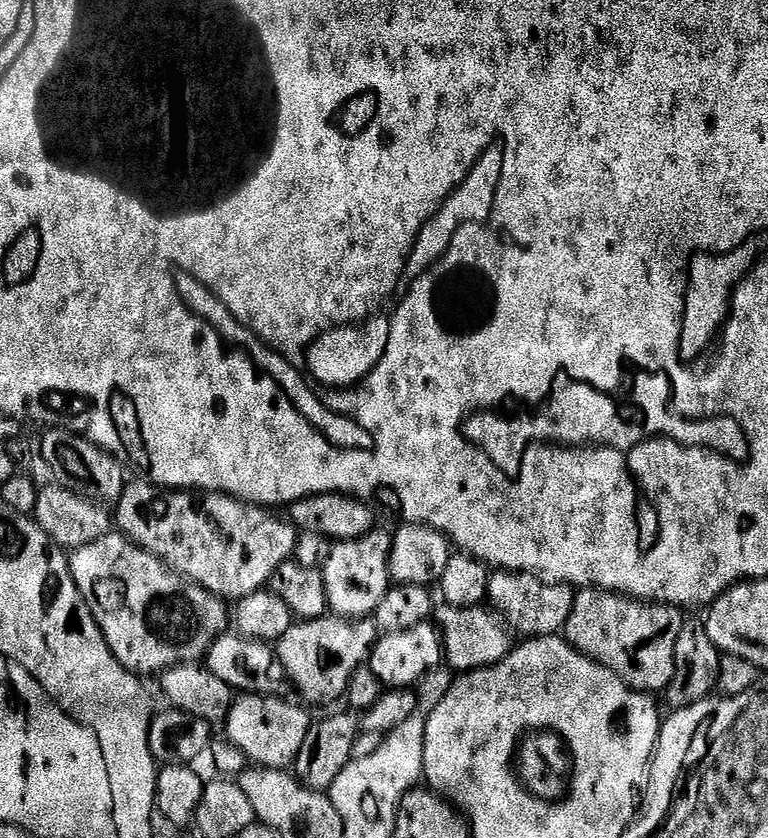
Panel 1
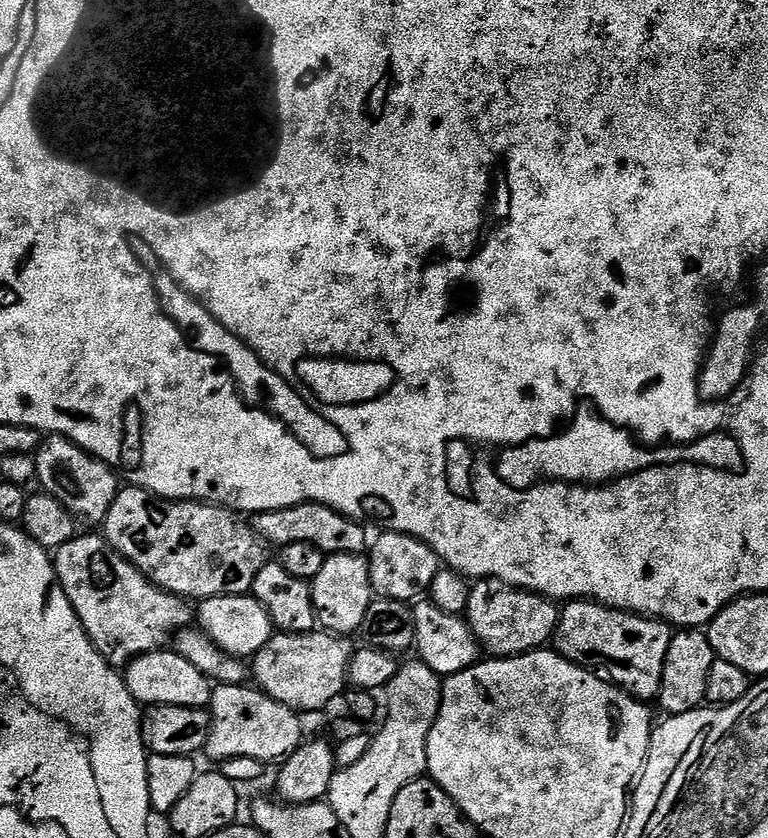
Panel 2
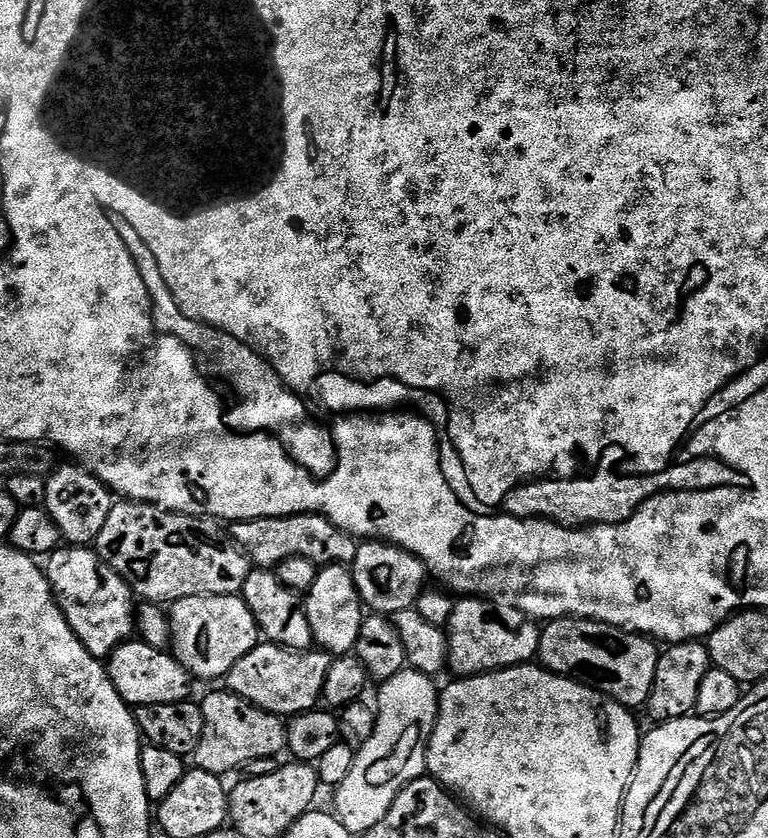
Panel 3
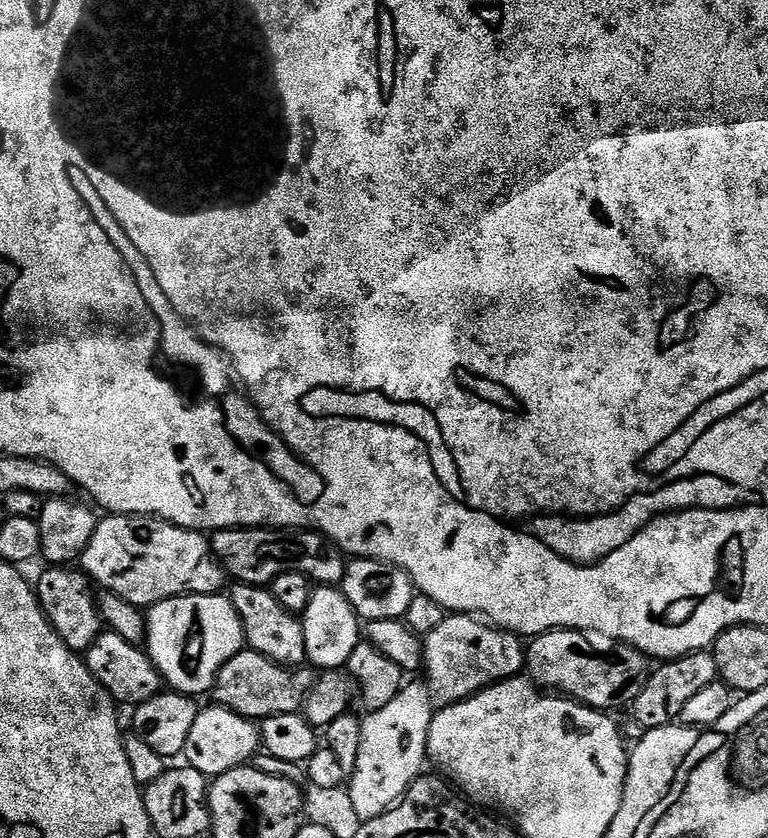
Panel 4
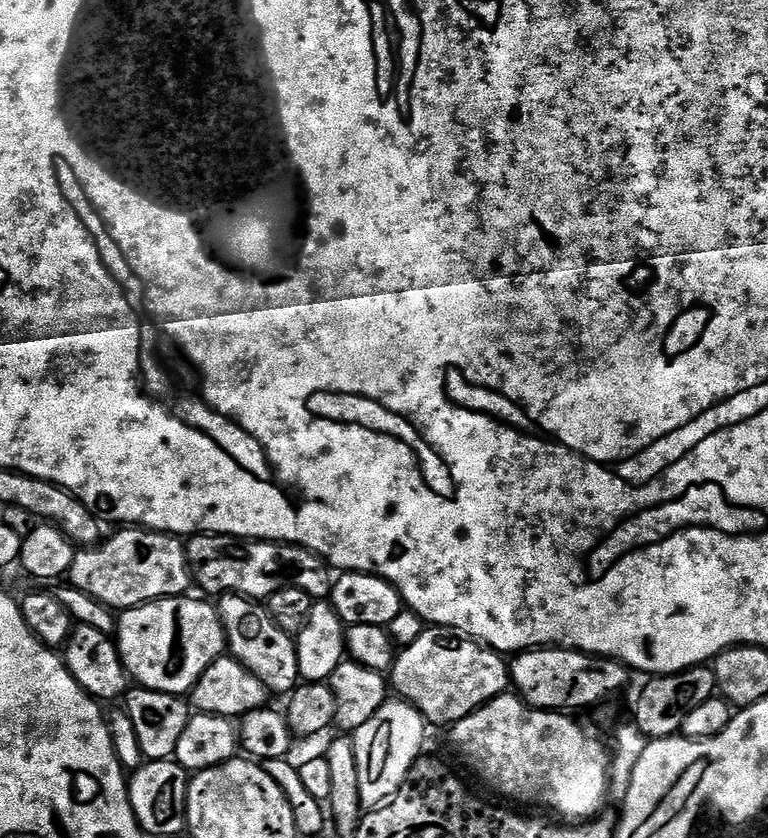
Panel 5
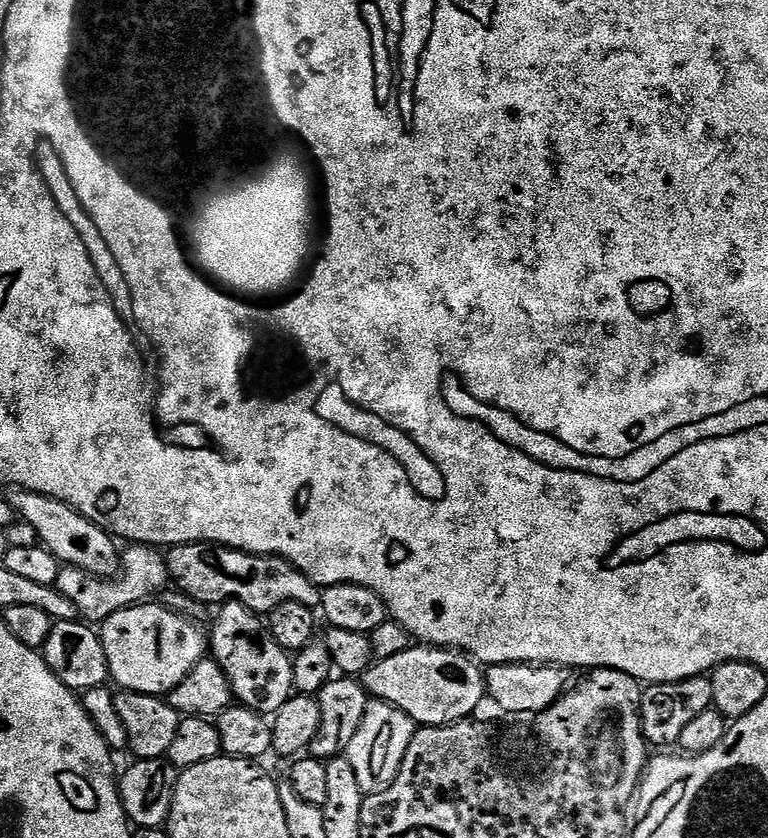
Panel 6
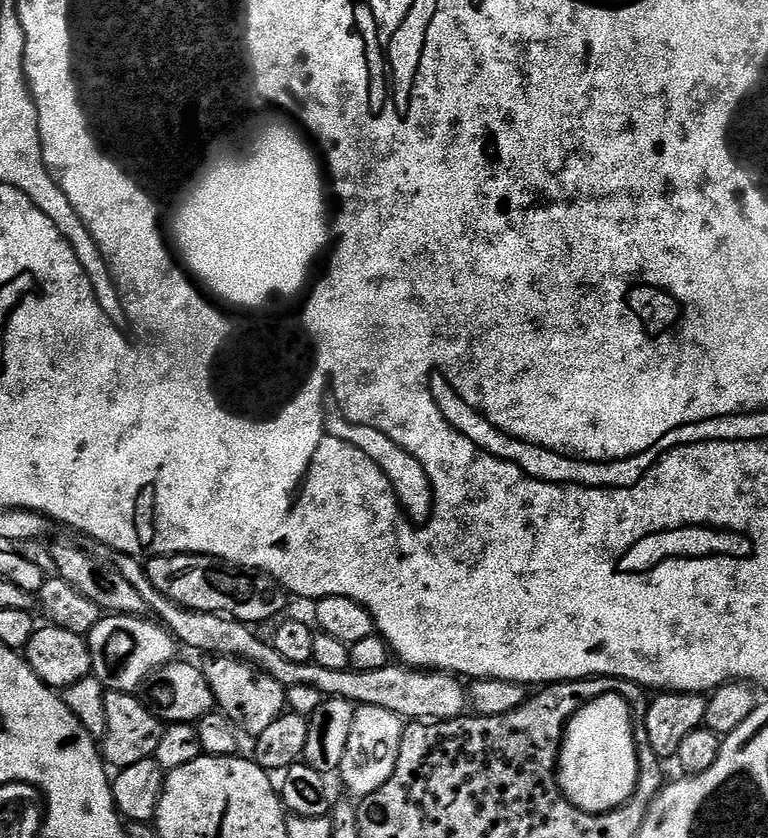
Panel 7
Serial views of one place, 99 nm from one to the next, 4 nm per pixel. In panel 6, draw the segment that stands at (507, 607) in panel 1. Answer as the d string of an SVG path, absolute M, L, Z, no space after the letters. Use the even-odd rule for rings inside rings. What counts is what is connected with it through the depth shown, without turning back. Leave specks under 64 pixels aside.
M413 646L402 650L402 654L394 654L394 658L376 660L364 671L362 683L369 697L385 700L398 710L405 712L418 726L437 728L443 724L456 724L459 720L469 719L480 703L485 703L484 687L485 669L473 657L451 648L435 646Z

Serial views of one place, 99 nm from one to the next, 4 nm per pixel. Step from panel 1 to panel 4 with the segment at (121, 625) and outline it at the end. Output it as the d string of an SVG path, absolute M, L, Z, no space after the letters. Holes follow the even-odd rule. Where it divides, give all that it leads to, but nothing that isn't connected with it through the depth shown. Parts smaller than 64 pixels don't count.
M48 566L45 569L40 581L35 581L34 584L36 601L40 603L48 625L56 631L58 638L62 638L64 645L77 654L87 653L88 647L102 631L93 585L83 571L73 570L68 566Z

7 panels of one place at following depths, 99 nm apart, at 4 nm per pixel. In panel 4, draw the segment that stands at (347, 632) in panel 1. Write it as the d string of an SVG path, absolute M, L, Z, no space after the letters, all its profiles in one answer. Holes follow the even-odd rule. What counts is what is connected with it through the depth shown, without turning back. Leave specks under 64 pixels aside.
M242 650L230 662L222 666L216 675L216 685L212 687L211 699L222 708L228 708L239 716L247 716L253 722L263 722L268 716L281 716L301 711L305 689L291 676L289 669L276 664L268 656L251 650Z

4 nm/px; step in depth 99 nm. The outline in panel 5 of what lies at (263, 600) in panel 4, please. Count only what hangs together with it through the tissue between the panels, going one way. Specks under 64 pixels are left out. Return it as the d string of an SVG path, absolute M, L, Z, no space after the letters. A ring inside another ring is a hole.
M225 592L219 597L218 611L227 651L239 664L246 666L246 670L250 670L258 682L266 685L269 693L288 694L301 683L294 636L274 622L263 603L239 596L236 592Z

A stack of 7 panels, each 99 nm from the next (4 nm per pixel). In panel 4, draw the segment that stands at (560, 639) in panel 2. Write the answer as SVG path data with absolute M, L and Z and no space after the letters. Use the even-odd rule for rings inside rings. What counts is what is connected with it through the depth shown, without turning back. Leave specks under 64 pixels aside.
M557 628L554 632L544 632L535 637L526 648L526 676L537 688L559 694L567 699L588 705L597 710L627 709L636 701L638 694L648 681L650 668L647 668L645 657L635 648L628 646L625 652L603 652L596 644L591 644L585 633L571 628Z

